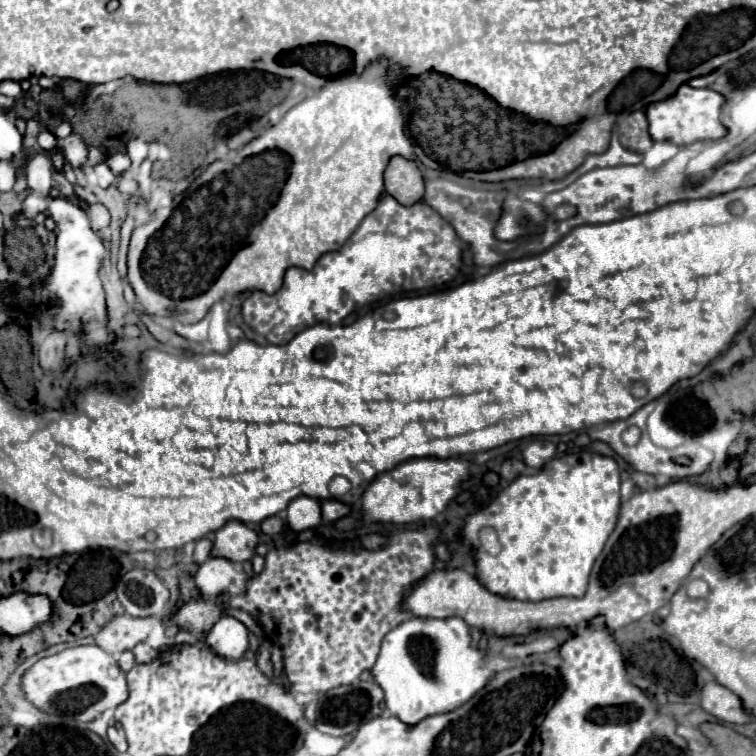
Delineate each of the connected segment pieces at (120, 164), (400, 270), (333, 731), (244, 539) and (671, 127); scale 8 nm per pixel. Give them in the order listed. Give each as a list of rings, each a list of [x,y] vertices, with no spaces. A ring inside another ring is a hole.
[[[114,153],[108,157],[108,167],[114,171],[114,173],[120,173],[120,171],[126,171],[130,167],[130,157],[126,153]]]
[[[384,195],[378,207],[362,219],[352,237],[338,251],[324,253],[312,271],[304,271],[298,267],[288,269],[282,289],[274,295],[266,295],[264,291],[252,291],[242,305],[242,317],[256,333],[266,337],[268,343],[286,345],[296,333],[300,333],[300,329],[306,329],[308,325],[336,325],[354,309],[366,303],[380,301],[400,291],[430,289],[452,281],[460,267],[460,253],[460,241],[454,229],[432,207],[428,207],[424,201],[404,207],[392,195]]]
[[[366,679],[366,681],[356,681],[352,685],[336,687],[326,695],[320,695],[316,705],[308,705],[308,721],[322,733],[342,737],[354,733],[362,723],[378,717],[382,709],[384,709],[384,693],[380,685],[376,685],[376,681],[372,679]]]
[[[228,521],[214,535],[212,557],[224,557],[234,563],[248,561],[254,555],[258,535],[240,521]]]
[[[688,83],[680,85],[676,93],[664,101],[652,103],[646,109],[646,117],[650,123],[650,137],[654,141],[670,139],[676,145],[688,145],[700,139],[720,139],[726,135],[726,129],[720,123],[720,107],[724,97],[712,89],[694,89]]]

